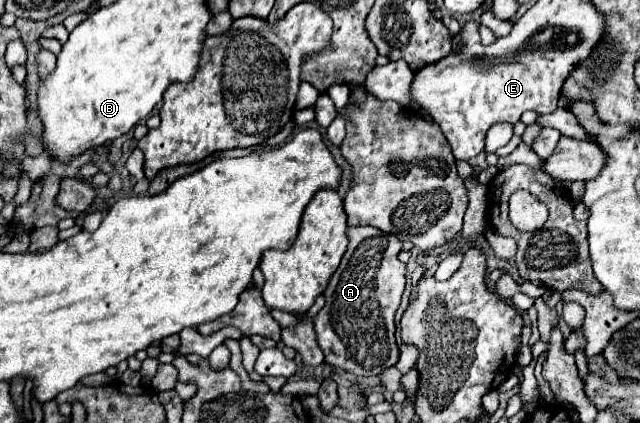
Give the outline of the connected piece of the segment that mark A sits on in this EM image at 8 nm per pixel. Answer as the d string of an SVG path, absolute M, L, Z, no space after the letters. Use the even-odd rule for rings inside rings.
M349 227L347 231L349 247L341 259L339 269L331 277L325 295L325 307L315 317L315 333L321 351L325 353L325 363L351 371L361 377L379 375L385 369L397 365L399 347L395 339L395 311L399 307L401 295L405 291L405 265L397 259L401 251L401 241L395 235L387 235L375 227Z

